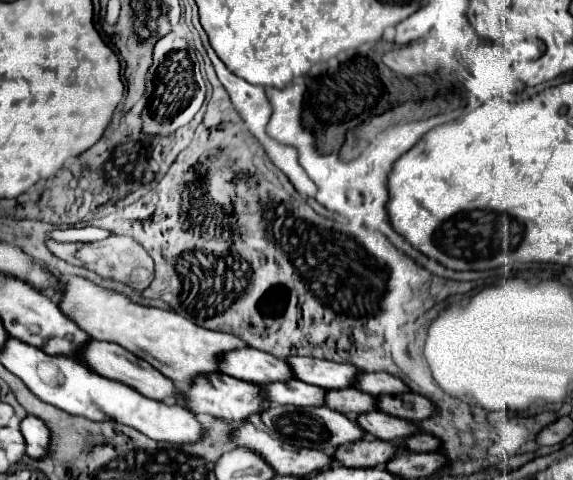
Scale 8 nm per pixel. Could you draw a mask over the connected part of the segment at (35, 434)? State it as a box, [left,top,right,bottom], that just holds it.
[21,415,49,459]

